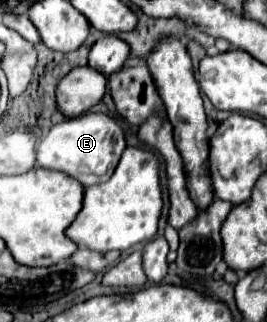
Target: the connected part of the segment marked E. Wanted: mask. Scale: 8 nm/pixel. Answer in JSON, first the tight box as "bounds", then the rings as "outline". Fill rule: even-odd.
{"bounds":[37,113,125,185],"outline":[[[85,113],[53,125],[51,131],[41,137],[37,145],[37,163],[45,169],[71,173],[71,177],[79,179],[83,185],[97,185],[113,175],[125,147],[125,133],[113,117],[107,113]]]}

